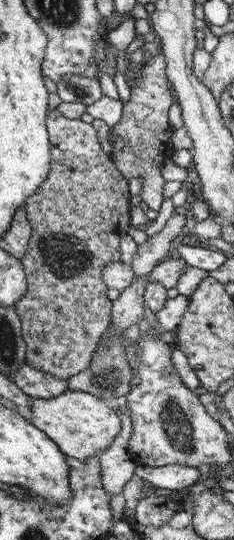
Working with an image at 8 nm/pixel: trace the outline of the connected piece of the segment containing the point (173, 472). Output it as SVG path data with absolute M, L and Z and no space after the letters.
M137 466L135 468L135 478L147 480L149 486L153 488L163 488L163 490L187 490L191 488L197 478L199 472L193 466Z

